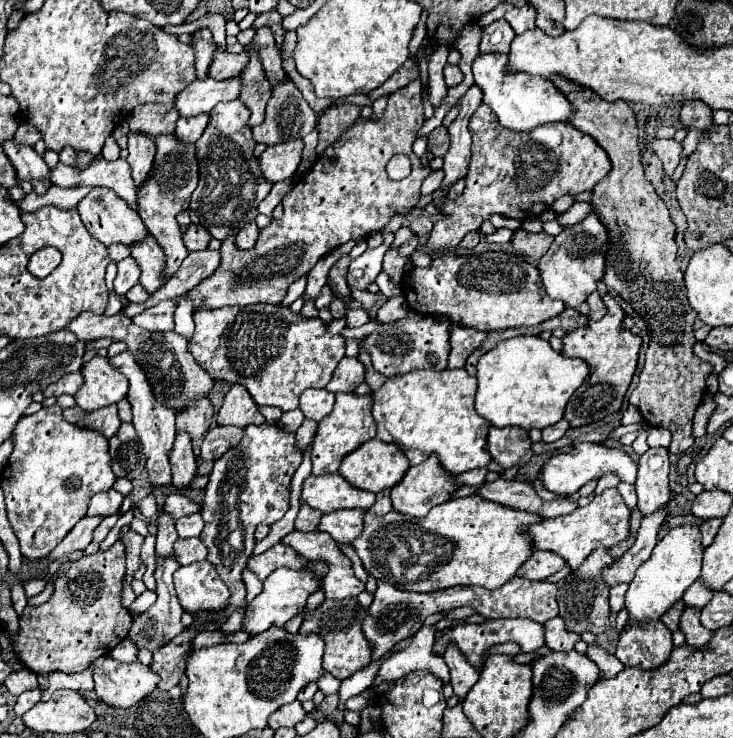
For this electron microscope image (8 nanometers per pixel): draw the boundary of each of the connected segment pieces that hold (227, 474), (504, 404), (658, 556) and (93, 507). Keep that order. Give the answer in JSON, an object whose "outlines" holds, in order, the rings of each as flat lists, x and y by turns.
{"outlines":[[[269,424,247,426,243,442,223,454,223,458,215,460,209,484,205,488,201,508,205,528,199,538,209,550,207,560,217,568,219,576,231,590,229,605,219,612,223,614,223,620,227,620,231,612,237,610,245,600,245,584,241,580,241,572,245,570,247,558,255,546,255,528,259,524,277,522,289,510,291,478,301,460,303,454,295,446,295,434]],[[515,336,509,340,501,340,495,348,485,352,477,362,477,396,475,410,489,420,493,426,519,426,523,430,531,428,547,428,559,422,565,414,565,406,573,392,583,384,589,374,589,364,581,358,565,358,561,352,555,352,547,340,539,336]],[[681,524,671,528,653,548,651,558,639,566,629,590,625,594,625,606,629,616,635,620,659,620,681,596,683,592,699,578,703,546,701,546,701,524]],[[113,488,107,492,99,492,89,500,89,508,87,514,89,516,111,516,111,514,119,514,123,502,123,494,115,492]]]}

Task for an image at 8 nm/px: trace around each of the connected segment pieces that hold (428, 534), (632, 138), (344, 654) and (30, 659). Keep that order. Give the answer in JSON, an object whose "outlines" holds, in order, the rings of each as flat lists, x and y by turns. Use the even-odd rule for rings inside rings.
{"outlines":[[[467,496,467,498,453,498,435,506,425,518,411,518,399,514,395,510,387,512,385,516,375,516,371,510,363,516,363,532,359,538,353,540,353,550,363,562,363,568,381,582,387,582,399,590,407,592,435,592,447,590,453,586,481,586,487,590,499,588,503,582,511,580,519,566,531,556,531,546,527,536,521,534,523,526,531,522,539,522,539,516,523,514,521,510,507,510,495,502,489,502,481,496],[397,566,403,568,403,576,397,582]],[[559,74,549,80,575,110,567,122,595,138,613,166,591,190,593,210,601,218,609,236,603,282,609,290,627,300,637,314,641,314,651,336,645,352,647,360,629,402,641,410,643,420,649,426,663,426,673,434,669,446,671,454,683,454,695,444,691,420,705,396,705,380,713,372,713,366,693,354,695,310,691,310,691,304,687,302,683,272,675,260,675,224,667,214,667,206,643,174,637,146,637,120,629,104,605,102,589,88]],[[323,600,315,610,307,612,303,616,303,624,299,628,299,634,317,634,325,642,325,654,323,654,323,670,331,672,337,680,345,680,353,676,357,670,369,666,371,662,371,650,367,646,367,640,363,638,363,632,359,632,359,622,363,622,363,614,367,610,359,608,357,600]],[[117,540,107,552,99,550,97,554,83,556,81,560,73,562,65,574,57,578,55,592,49,602,31,608,25,606,23,614,19,616,19,632,9,634,9,642,13,652,21,660,25,668,35,674,49,674,49,672,83,672,101,656,107,656,129,632,133,624,133,616,129,610,121,606,121,590,123,590,123,576,125,576,125,546]]]}

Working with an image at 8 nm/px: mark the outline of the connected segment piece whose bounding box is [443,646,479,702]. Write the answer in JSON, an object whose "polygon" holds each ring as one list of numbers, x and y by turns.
{"polygon":[[451,646,451,650,447,650,447,654,443,658,445,658,445,662,447,662,449,670,451,670,453,692,459,698,459,702,463,702,463,698,467,696,467,692,477,682,479,672,459,654,459,650,455,650,455,646]]}

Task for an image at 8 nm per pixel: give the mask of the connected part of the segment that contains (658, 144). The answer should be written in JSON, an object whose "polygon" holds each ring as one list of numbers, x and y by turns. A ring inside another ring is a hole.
{"polygon":[[653,140,651,142,651,150,659,156,659,160,663,162,663,170,671,176,673,174,673,170,675,170,675,166,679,164,679,160,681,160,681,144,679,142,675,142,675,140]]}

